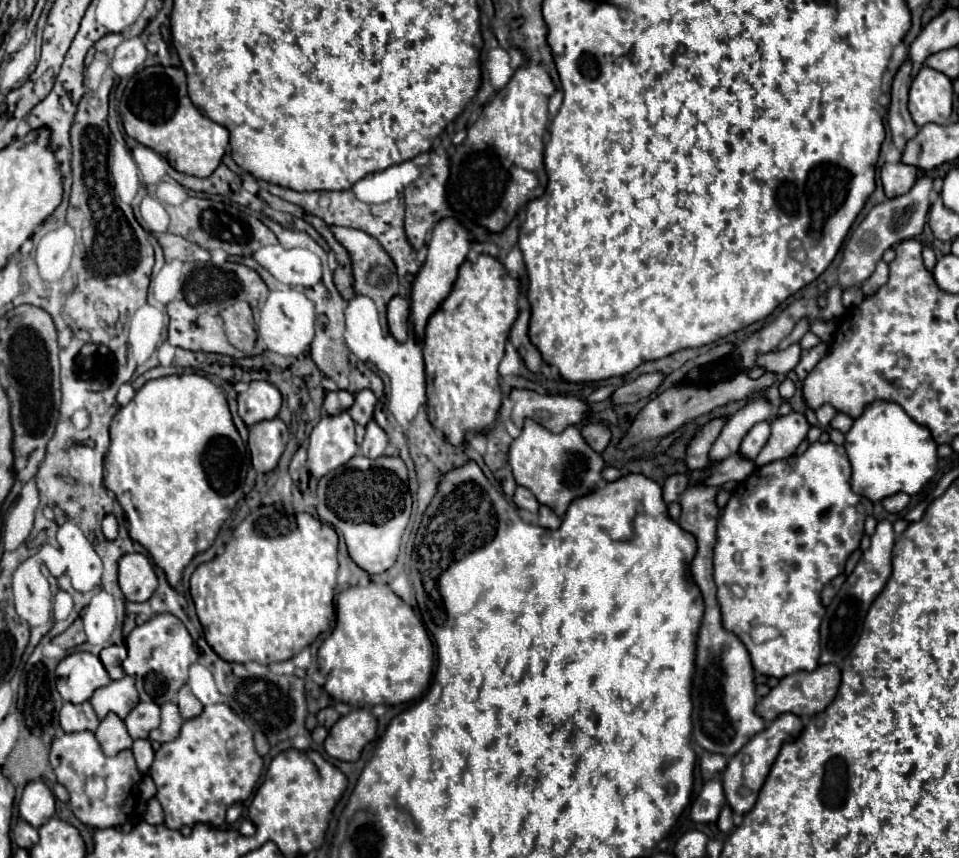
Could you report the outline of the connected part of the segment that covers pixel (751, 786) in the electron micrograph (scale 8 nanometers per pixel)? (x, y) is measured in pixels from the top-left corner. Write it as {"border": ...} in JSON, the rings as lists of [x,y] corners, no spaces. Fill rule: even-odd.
{"border":[[[786,713],[786,715],[780,715],[778,719],[774,719],[774,723],[770,723],[766,729],[762,729],[760,733],[756,733],[744,747],[742,751],[738,751],[726,765],[724,773],[722,773],[722,785],[724,785],[724,795],[726,795],[726,801],[728,805],[732,807],[732,811],[736,815],[744,815],[748,813],[754,803],[756,803],[756,797],[758,797],[758,791],[762,789],[762,783],[766,781],[766,775],[782,747],[784,741],[792,739],[794,735],[798,737],[798,733],[802,731],[802,721],[792,715],[792,713]]]}

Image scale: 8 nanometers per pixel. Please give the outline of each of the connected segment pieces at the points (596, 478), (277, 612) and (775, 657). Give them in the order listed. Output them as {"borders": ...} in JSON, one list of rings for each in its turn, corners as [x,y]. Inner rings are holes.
{"borders":[[[[526,419],[520,437],[514,439],[510,445],[508,463],[512,467],[516,483],[530,489],[536,495],[536,499],[542,505],[548,505],[558,517],[566,513],[568,505],[576,497],[582,497],[590,493],[594,487],[604,485],[604,479],[600,475],[604,461],[586,445],[576,427],[568,427],[556,435],[546,431],[540,423]]],[[[262,505],[248,513],[248,517],[234,529],[232,539],[226,543],[226,549],[220,557],[214,561],[201,564],[190,578],[190,594],[195,605],[196,613],[202,627],[204,627],[204,637],[208,645],[222,657],[224,661],[234,661],[234,663],[248,663],[256,661],[262,665],[276,663],[276,661],[286,661],[298,655],[304,647],[308,647],[320,633],[330,629],[332,617],[334,617],[334,587],[336,587],[336,571],[338,571],[338,535],[336,531],[328,525],[328,535],[326,535],[326,525],[318,519],[314,519],[310,513],[294,513],[286,509],[276,509],[274,505]]],[[[816,441],[802,455],[754,469],[746,481],[736,485],[730,501],[722,509],[714,547],[714,581],[718,587],[722,625],[746,645],[754,669],[762,675],[782,679],[796,671],[814,671],[818,667],[820,621],[826,613],[820,593],[830,579],[844,571],[848,555],[860,545],[864,521],[872,513],[872,501],[856,495],[848,481],[850,461],[846,449],[832,441]],[[756,625],[772,625],[780,635],[756,645],[750,637]]]]}

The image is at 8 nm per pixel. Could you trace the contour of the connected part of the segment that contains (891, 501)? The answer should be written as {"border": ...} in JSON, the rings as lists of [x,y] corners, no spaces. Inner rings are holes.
{"border":[[[898,493],[898,495],[886,497],[886,499],[882,501],[882,505],[884,505],[886,511],[890,511],[890,513],[898,513],[898,511],[902,511],[902,509],[908,505],[908,501],[910,501],[910,497],[908,497],[906,493]]]}

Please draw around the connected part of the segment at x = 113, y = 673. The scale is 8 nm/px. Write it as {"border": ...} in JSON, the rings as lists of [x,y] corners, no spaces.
{"border":[[[110,645],[100,651],[100,661],[104,663],[104,667],[112,679],[124,677],[124,669],[122,669],[124,659],[126,659],[126,647],[120,647],[120,645]]]}

